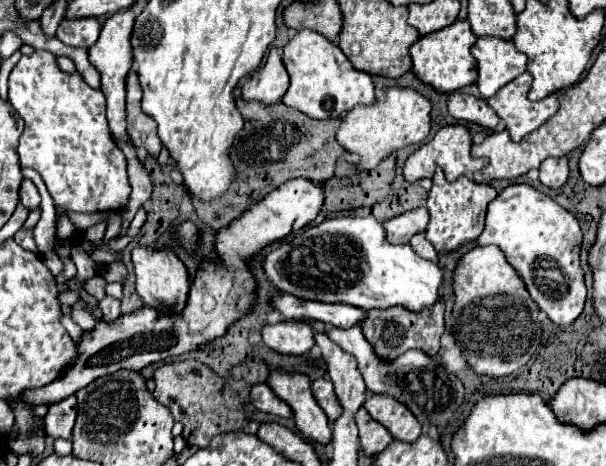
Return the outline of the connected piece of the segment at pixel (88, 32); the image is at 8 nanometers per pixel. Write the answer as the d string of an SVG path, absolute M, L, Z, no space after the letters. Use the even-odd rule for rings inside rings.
M64 18L56 30L56 38L68 46L82 46L88 48L98 40L100 24L96 18L76 18L68 20Z

